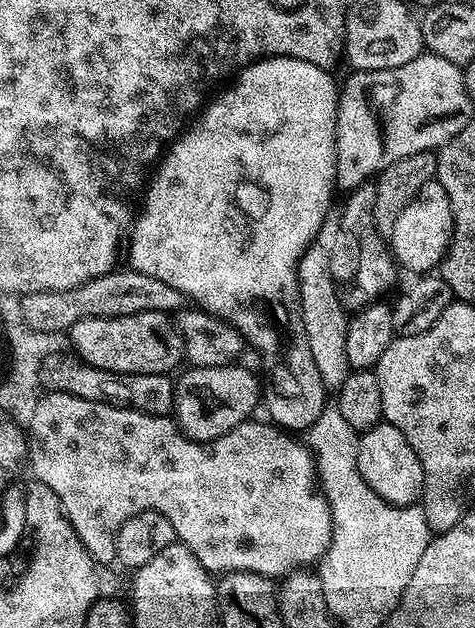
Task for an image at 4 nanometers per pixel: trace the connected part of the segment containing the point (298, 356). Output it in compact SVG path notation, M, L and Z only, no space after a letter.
M264 57L243 69L233 78L231 89L226 89L219 95L218 101L211 100L193 118L192 124L185 131L178 134L169 142L168 148L163 152L156 165L156 172L145 190L146 202L141 202L140 212L132 225L132 232L128 237L128 253L130 249L129 268L144 271L144 275L152 275L152 279L160 279L160 283L168 283L168 287L176 287L183 298L190 297L195 306L227 321L242 336L243 342L250 345L258 352L262 360L262 369L266 372L266 381L270 386L265 386L264 409L270 412L269 420L273 424L287 431L305 431L323 409L327 408L328 390L324 379L320 379L320 371L316 368L316 359L312 359L312 347L308 347L308 335L304 331L302 318L302 304L298 290L298 264L315 237L323 232L326 221L326 212L330 209L330 196L336 193L336 176L334 171L334 144L336 144L337 109L339 103L340 85L334 82L335 74L328 69L321 69L304 59L291 57Z

